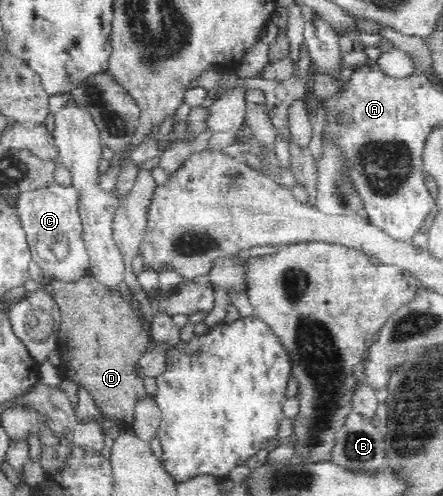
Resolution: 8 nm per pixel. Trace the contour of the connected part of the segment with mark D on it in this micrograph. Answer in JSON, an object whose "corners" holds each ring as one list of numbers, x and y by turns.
{"corners":[[90,275,82,277,78,282,49,280,46,289,59,304,63,318,58,332,57,350,61,355,59,368,64,372,65,378,74,381,90,393,100,411,116,417,119,426,132,426,135,420,135,406,147,395,144,383,146,375,139,366,139,360,151,346,149,332,147,328,142,328,144,321,138,309,126,302,118,289,105,288]]}

